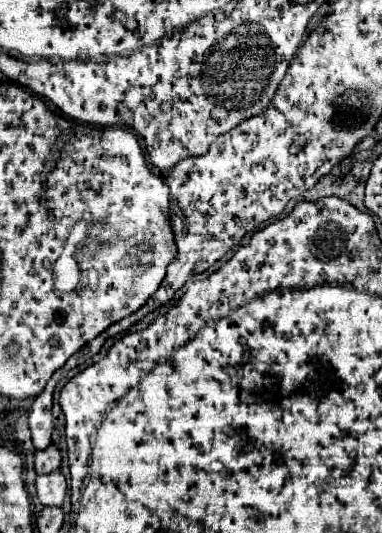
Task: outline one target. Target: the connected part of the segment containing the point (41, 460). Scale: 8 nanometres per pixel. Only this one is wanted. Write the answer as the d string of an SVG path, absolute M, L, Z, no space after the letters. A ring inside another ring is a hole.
M50 445L46 451L34 453L34 471L36 475L48 475L60 467L60 451L56 445Z

